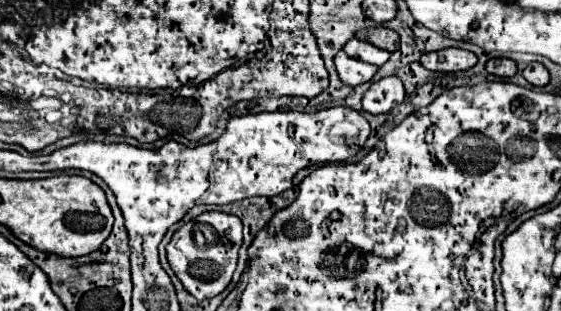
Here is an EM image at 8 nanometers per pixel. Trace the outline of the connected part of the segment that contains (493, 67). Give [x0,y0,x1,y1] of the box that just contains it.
[485,59,517,77]

